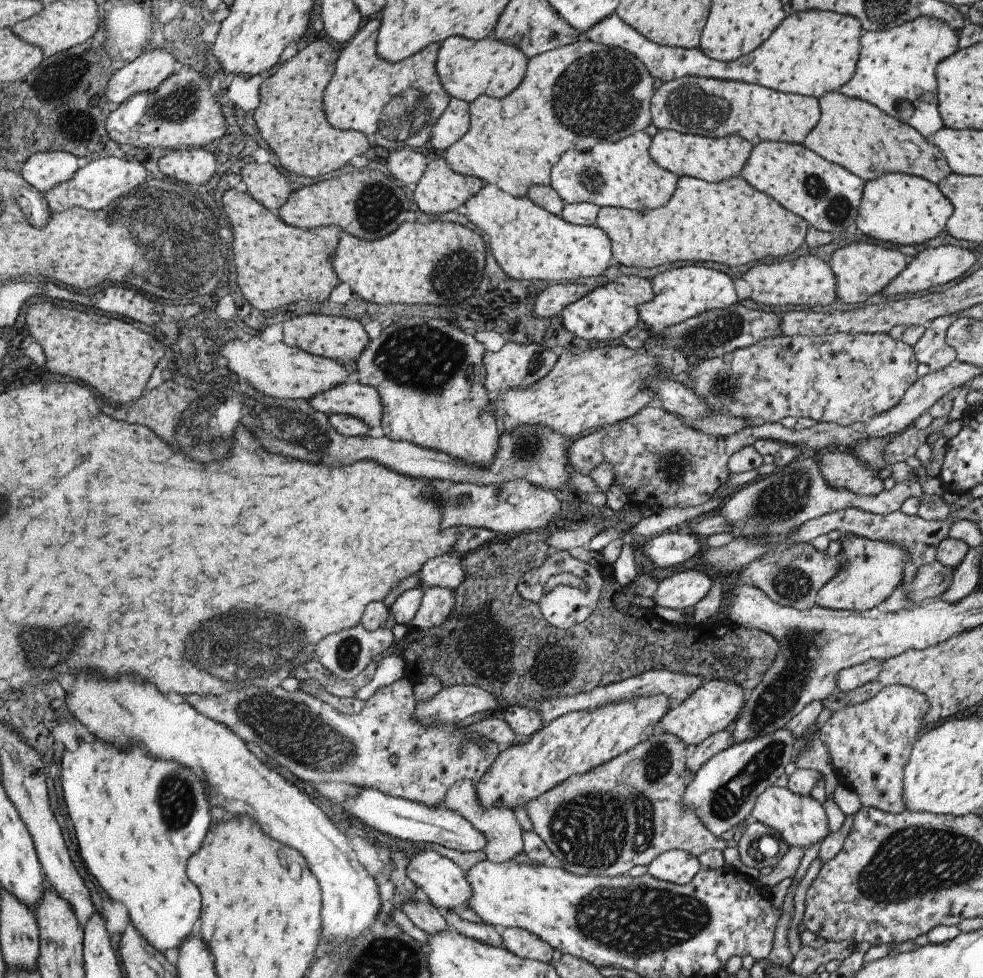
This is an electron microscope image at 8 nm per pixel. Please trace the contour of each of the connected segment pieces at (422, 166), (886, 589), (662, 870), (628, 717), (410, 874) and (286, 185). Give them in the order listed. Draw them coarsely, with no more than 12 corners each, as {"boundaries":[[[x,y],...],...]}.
{"boundaries":[[[405,147],[389,153],[387,168],[402,183],[418,185],[429,156]],[[855,535],[815,606],[878,607],[903,578],[899,543]],[[671,849],[648,865],[653,878],[686,885],[701,869],[696,856]],[[658,694],[573,711],[509,745],[482,807],[524,808],[644,741]],[[435,850],[405,874],[433,904],[458,912],[474,895],[466,872]],[[273,164],[243,170],[247,191],[279,212],[295,192]]]}

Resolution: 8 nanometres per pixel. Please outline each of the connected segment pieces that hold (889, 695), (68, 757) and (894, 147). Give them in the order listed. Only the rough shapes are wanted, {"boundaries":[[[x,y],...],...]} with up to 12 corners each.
{"boundaries":[[[891,685],[817,737],[863,807],[905,811],[903,769],[928,702]],[[95,737],[62,790],[100,886],[158,951],[201,916],[187,765]],[[842,92],[802,144],[861,180],[951,169],[912,126]]]}

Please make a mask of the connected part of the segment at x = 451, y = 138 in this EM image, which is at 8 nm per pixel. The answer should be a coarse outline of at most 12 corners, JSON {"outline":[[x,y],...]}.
{"outline":[[451,99],[431,148],[453,147],[471,130],[471,104]]}

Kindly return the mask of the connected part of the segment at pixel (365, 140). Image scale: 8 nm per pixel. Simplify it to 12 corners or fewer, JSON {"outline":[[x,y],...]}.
{"outline":[[325,30],[263,82],[261,136],[286,170],[319,178],[367,154],[329,122],[346,44]]}

